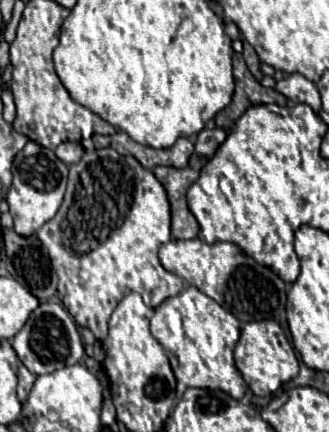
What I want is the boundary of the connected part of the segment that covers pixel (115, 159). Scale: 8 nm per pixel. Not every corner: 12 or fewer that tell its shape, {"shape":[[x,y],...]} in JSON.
{"shape":[[112,147],[70,165],[38,239],[58,297],[106,339],[122,297],[150,323],[184,281],[162,183]]}

